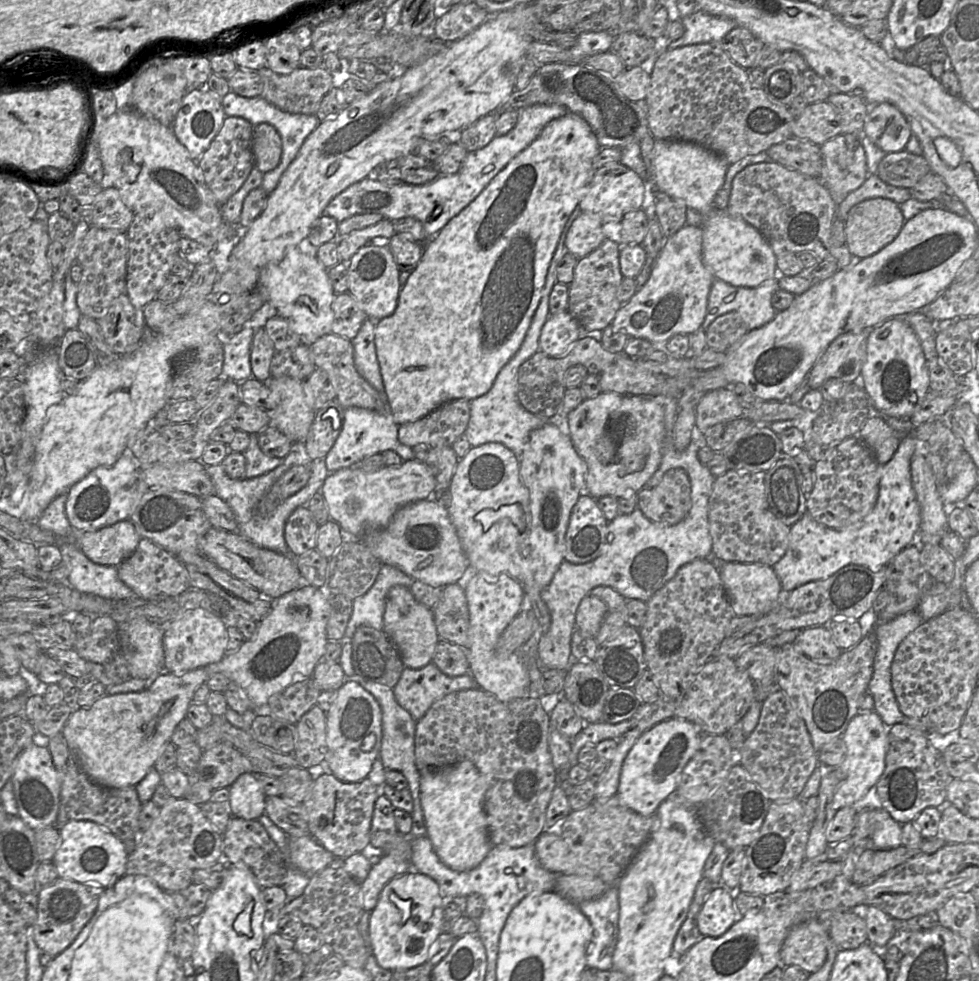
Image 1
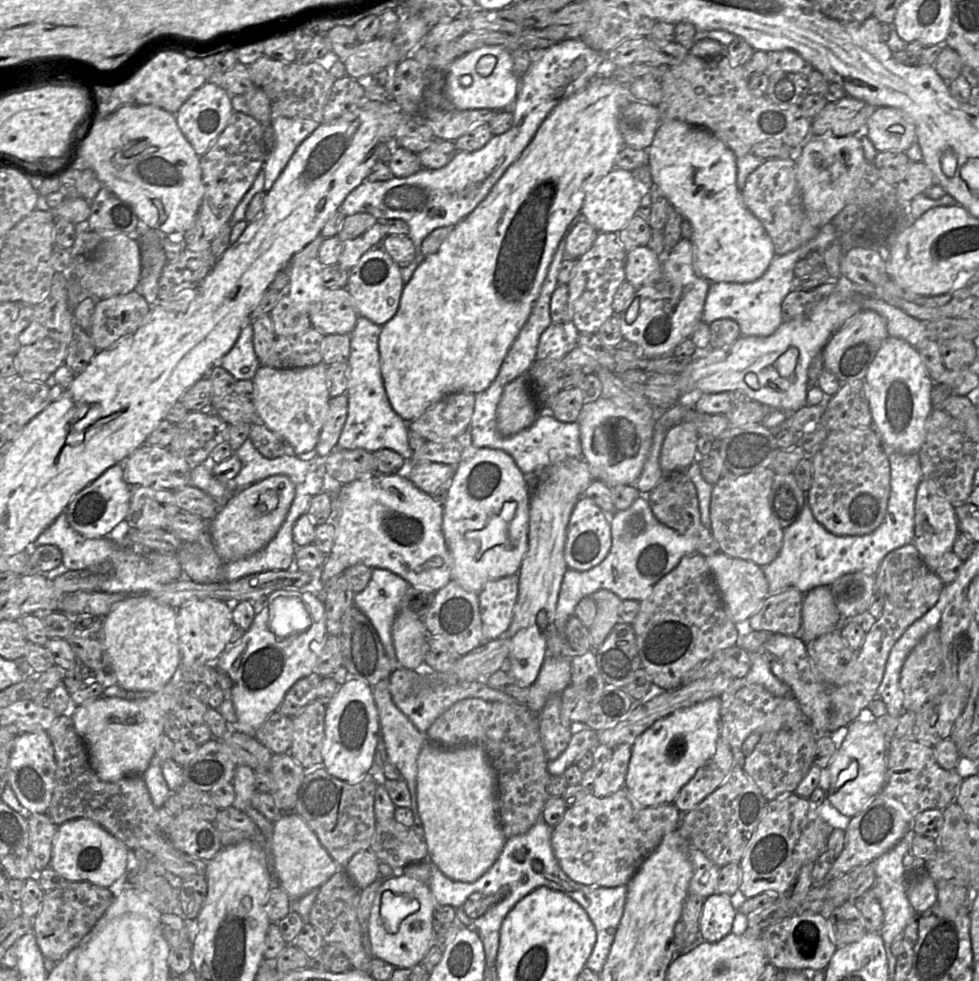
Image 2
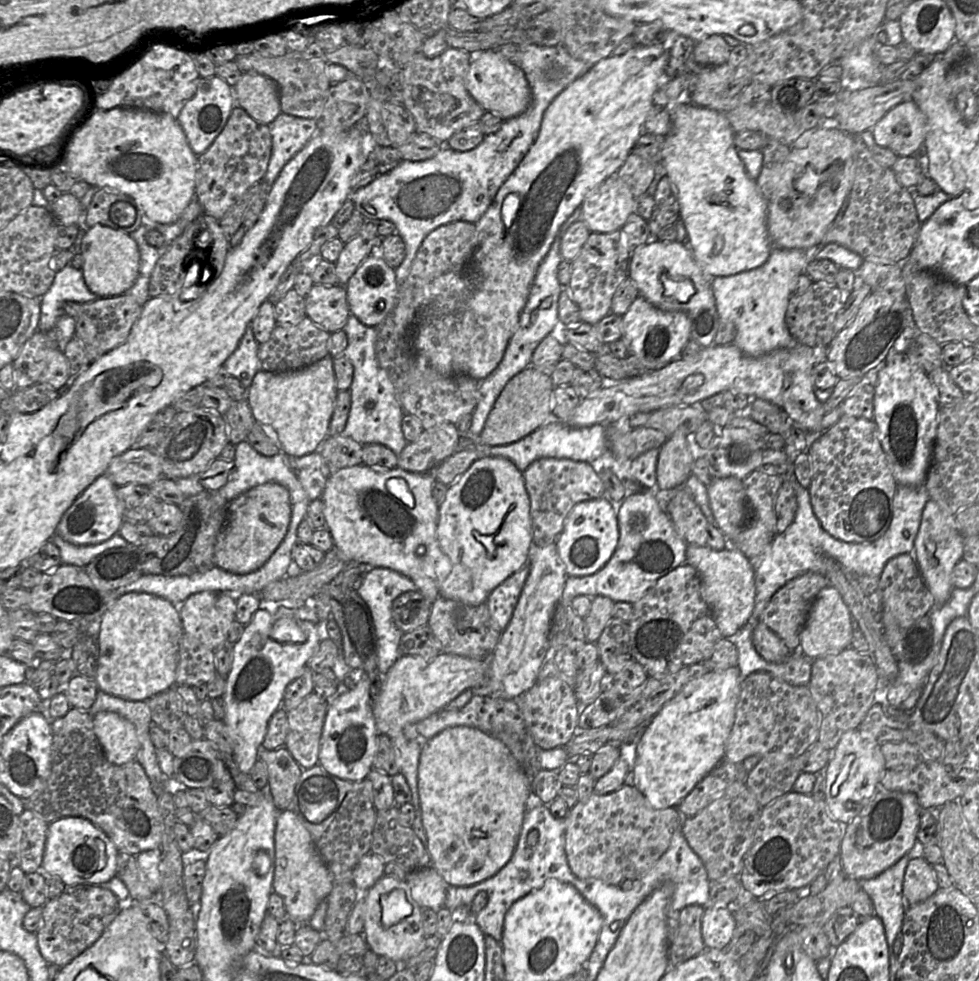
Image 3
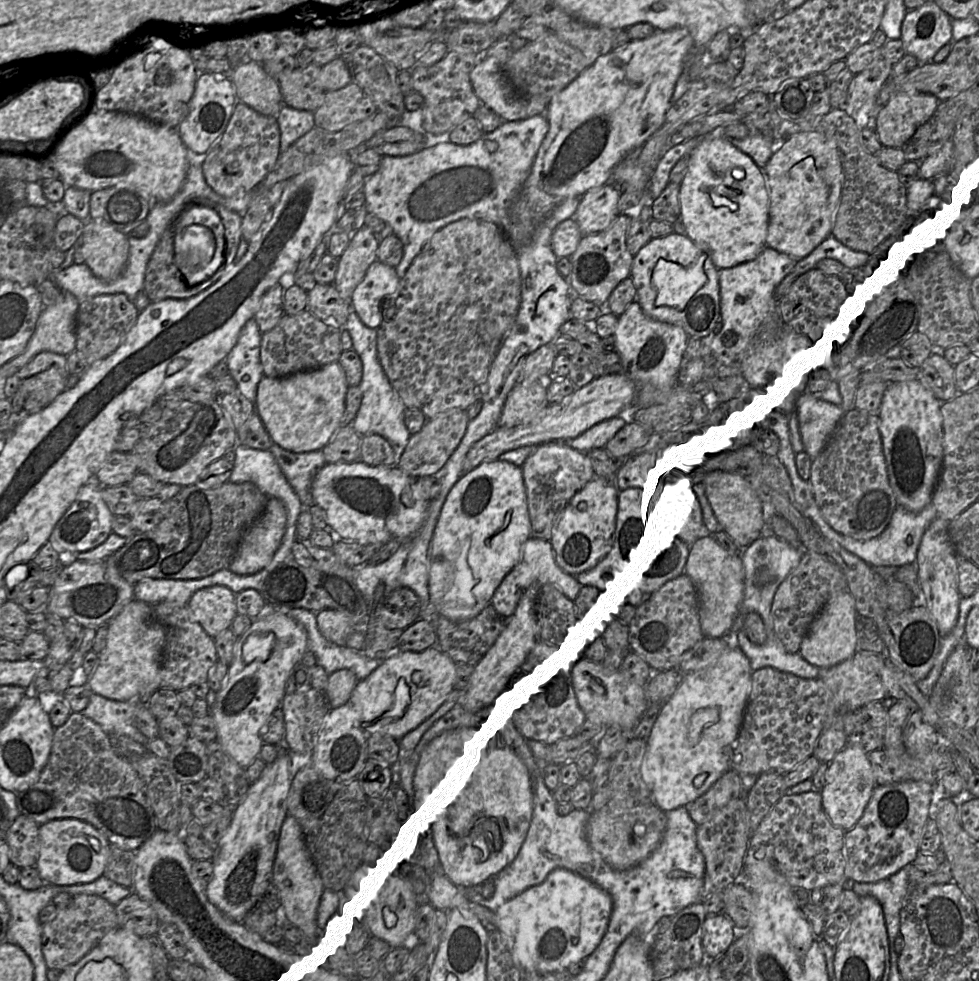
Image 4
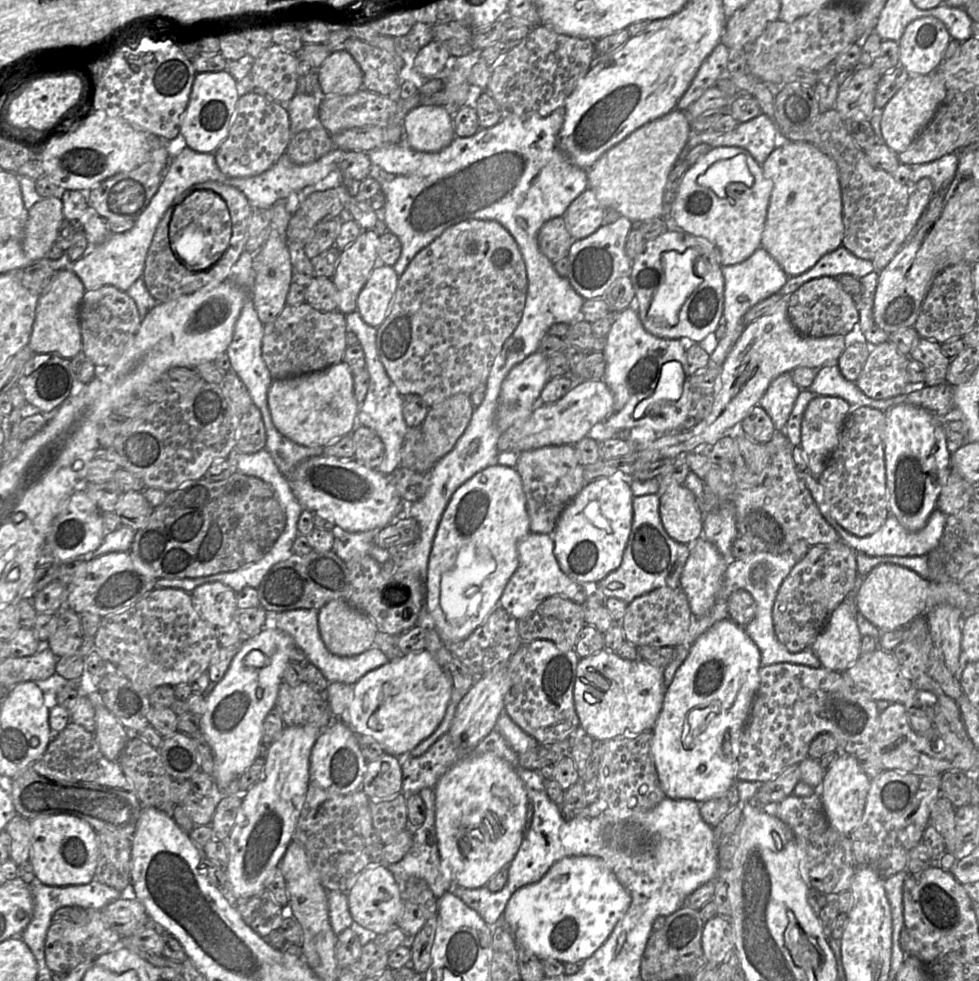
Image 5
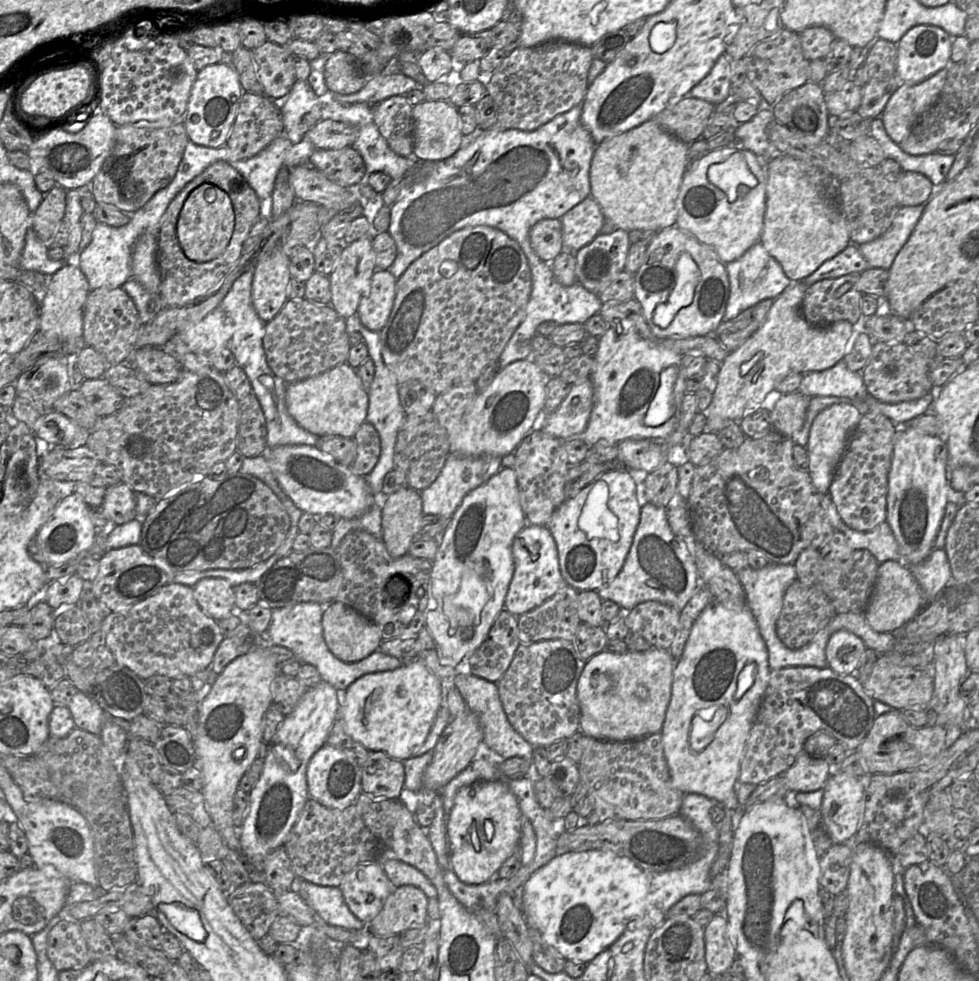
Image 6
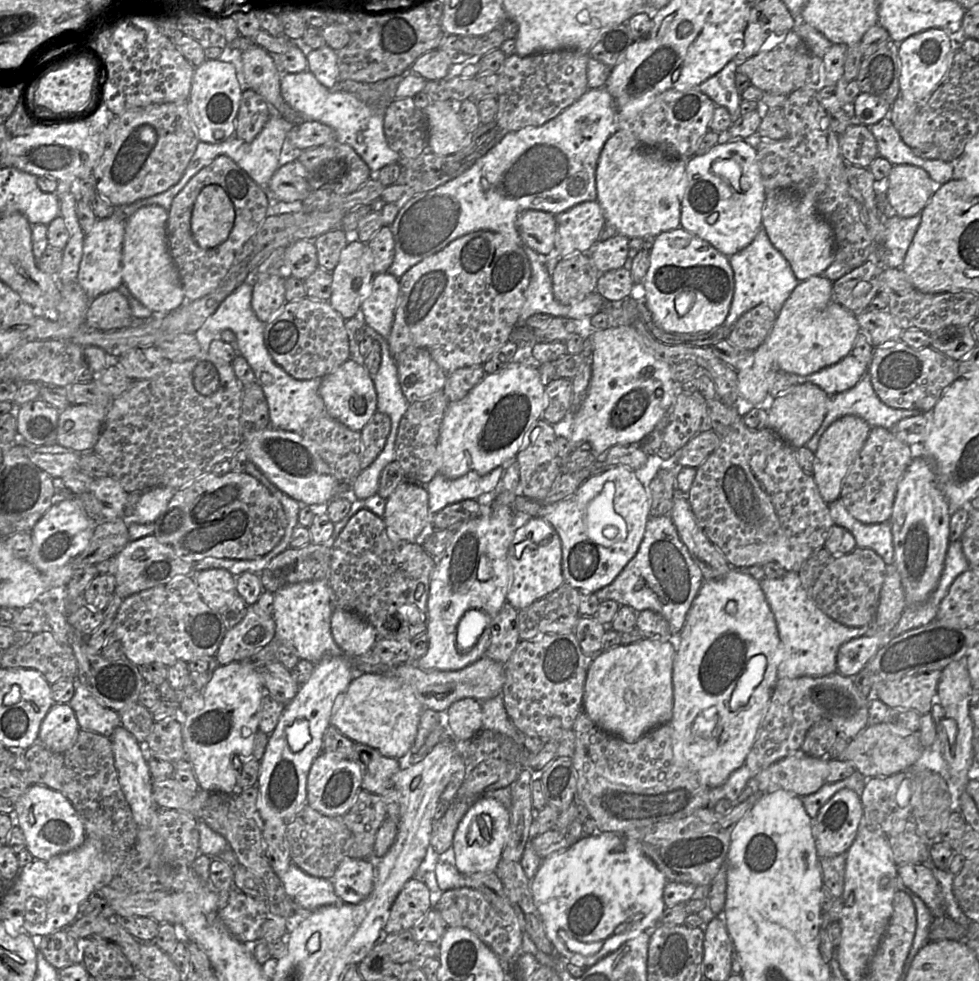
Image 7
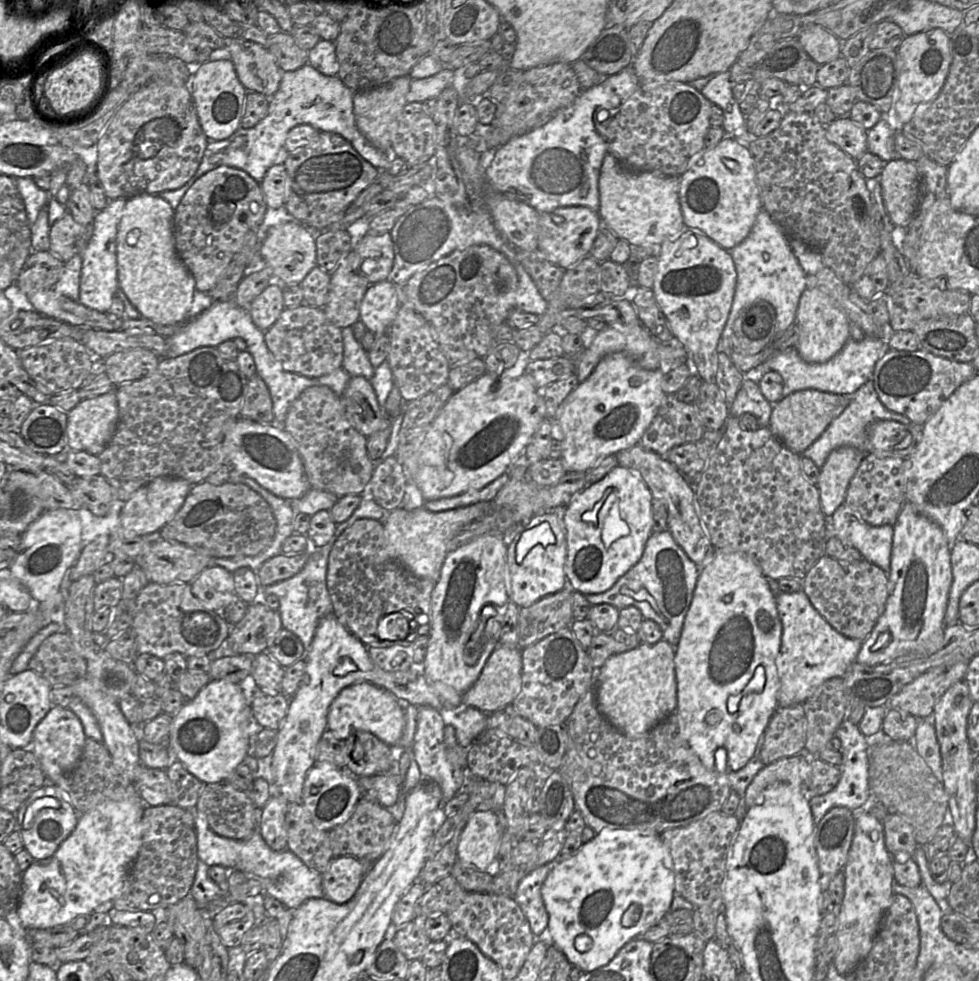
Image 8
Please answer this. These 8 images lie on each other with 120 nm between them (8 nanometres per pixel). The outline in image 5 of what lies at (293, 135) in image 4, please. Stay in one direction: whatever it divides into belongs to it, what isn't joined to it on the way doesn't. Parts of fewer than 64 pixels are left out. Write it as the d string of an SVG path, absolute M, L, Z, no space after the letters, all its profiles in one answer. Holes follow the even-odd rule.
M296 93L286 104L292 136L304 130L310 130L320 126L319 103L322 100L316 99L312 95Z

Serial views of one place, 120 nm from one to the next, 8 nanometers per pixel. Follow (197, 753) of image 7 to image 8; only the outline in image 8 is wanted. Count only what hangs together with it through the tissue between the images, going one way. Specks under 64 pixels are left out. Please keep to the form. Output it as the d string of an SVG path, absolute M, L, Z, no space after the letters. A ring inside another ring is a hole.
M211 679L189 702L185 702L172 716L169 747L175 758L186 770L204 784L226 782L247 754L252 753L254 738L263 729L253 716L251 709L251 687L228 680Z

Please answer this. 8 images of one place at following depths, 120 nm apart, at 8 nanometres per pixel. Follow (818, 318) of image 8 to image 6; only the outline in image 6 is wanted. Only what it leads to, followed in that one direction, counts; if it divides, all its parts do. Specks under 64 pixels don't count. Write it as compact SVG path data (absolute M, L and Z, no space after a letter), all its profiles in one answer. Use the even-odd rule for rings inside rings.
M791 282L790 285L776 298L769 310L763 325L751 335L740 347L729 352L721 362L721 369L715 379L713 398L708 408L703 412L706 425L703 432L715 432L721 428L724 420L740 421L745 414L761 407L767 395L776 389L790 373L806 374L808 372L823 371L843 360L853 341L853 324L840 320L826 326L810 325L800 312L804 294L809 286L803 282Z

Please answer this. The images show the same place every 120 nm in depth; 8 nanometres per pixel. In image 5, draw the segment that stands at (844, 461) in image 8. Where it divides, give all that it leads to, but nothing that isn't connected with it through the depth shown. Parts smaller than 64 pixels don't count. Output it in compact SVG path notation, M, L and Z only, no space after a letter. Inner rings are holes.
M816 396L807 405L801 422L801 448L806 454L808 472L816 479L839 443L841 429L851 412L850 404L840 397Z

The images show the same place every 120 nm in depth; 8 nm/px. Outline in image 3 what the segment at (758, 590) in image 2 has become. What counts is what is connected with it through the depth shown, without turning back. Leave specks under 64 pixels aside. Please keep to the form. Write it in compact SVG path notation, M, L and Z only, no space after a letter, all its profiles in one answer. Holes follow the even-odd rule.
M689 544L686 563L696 569L701 581L701 596L708 605L723 638L735 635L749 620L755 603L754 569L750 560L739 550L726 547L720 551Z

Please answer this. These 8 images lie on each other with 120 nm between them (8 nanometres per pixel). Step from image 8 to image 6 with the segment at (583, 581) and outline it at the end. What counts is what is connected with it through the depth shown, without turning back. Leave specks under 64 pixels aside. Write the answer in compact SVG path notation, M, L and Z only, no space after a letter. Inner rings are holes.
M628 469L603 472L583 487L575 496L567 498L553 512L548 529L558 550L559 568L566 583L577 591L595 590L613 580L620 572L633 542L640 521L641 505L637 498L636 482Z

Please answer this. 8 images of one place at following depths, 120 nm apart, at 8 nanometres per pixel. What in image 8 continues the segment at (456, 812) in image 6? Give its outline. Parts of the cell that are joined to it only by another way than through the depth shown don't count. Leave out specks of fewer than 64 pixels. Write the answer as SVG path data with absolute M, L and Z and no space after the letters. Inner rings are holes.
M475 811L460 835L457 859L478 870L492 869L501 836L499 812Z

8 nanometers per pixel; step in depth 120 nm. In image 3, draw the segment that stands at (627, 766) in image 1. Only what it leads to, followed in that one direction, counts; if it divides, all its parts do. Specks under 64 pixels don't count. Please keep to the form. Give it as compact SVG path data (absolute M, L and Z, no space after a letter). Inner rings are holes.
M738 666L724 671L708 671L688 682L682 690L649 721L636 744L636 760L631 783L646 797L654 809L677 808L681 801L719 762L725 758L740 695Z

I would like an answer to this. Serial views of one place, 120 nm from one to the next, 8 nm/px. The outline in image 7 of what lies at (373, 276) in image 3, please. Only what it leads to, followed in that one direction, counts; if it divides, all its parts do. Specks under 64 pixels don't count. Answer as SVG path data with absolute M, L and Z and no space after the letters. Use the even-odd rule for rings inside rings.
M380 273L372 281L370 295L360 307L360 316L366 325L373 328L386 340L392 329L399 297L399 279Z

